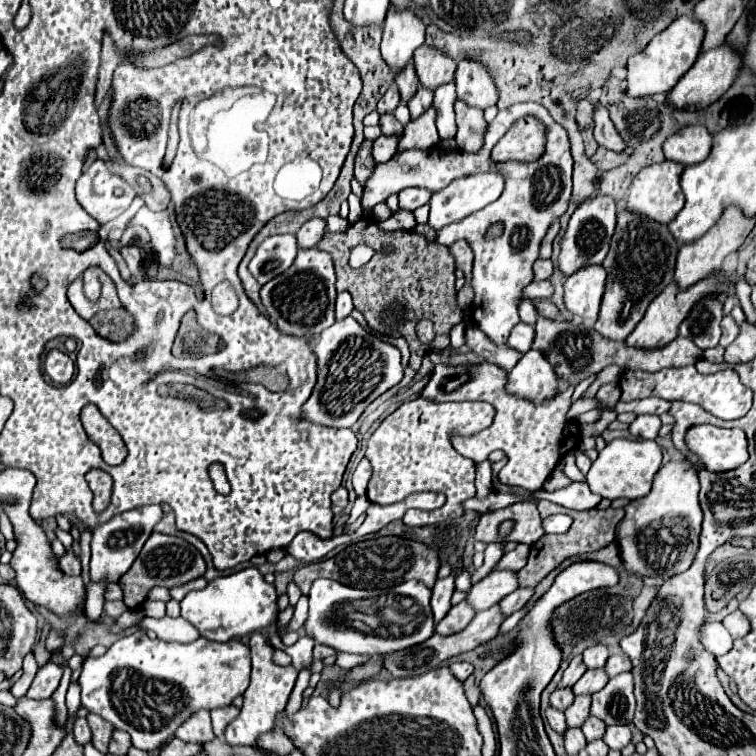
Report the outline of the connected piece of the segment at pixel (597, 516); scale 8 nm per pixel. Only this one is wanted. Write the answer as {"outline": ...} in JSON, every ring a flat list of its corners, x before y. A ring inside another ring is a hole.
{"outline":[[559,507,561,513,567,513,573,517,573,525,569,527,567,533,563,535,541,535,539,541,531,547,531,553,529,553,529,561,527,565,517,573,519,577,519,587,529,587,533,589,549,571,553,571,563,559,571,557,571,555,577,555,577,553,587,553,587,551,595,551,595,549,601,549,605,545,609,545,613,539,615,539,615,527,617,523,623,519,625,511,623,509,589,509,589,511,571,511,571,509,565,509,565,507]]}

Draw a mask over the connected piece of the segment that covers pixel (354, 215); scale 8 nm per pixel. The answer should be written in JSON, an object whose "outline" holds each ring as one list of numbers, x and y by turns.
{"outline":[[354,193,349,195,348,204,349,214,347,219,350,224,353,224,362,218,363,209,361,207,360,199]]}

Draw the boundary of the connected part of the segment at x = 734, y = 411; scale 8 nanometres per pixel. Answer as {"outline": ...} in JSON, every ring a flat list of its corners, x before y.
{"outline":[[693,365,667,367,657,373,625,371,619,385,621,385,623,401,635,401,635,399,643,399,649,395,655,395,655,397,661,397,667,401,673,401,673,399,693,401,693,403,701,405,705,411,719,415,721,419,739,419,751,409,751,403,753,403,753,391,739,381,739,377,733,369,717,371,713,375,701,375,701,373,697,373,697,369]]}

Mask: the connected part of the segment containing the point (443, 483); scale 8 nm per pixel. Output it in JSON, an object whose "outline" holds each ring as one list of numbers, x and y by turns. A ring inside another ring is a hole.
{"outline":[[415,399,403,403,387,419,383,419,369,439,367,459,373,465,373,475,367,489,369,501,387,505,403,501,419,491,441,491,447,497,443,507,433,511,409,509,403,523,409,527,421,527,463,515,461,501,475,497,475,461,459,455,453,449,451,435,453,429,487,429,493,417,495,409,485,401,431,403,425,399]]}

